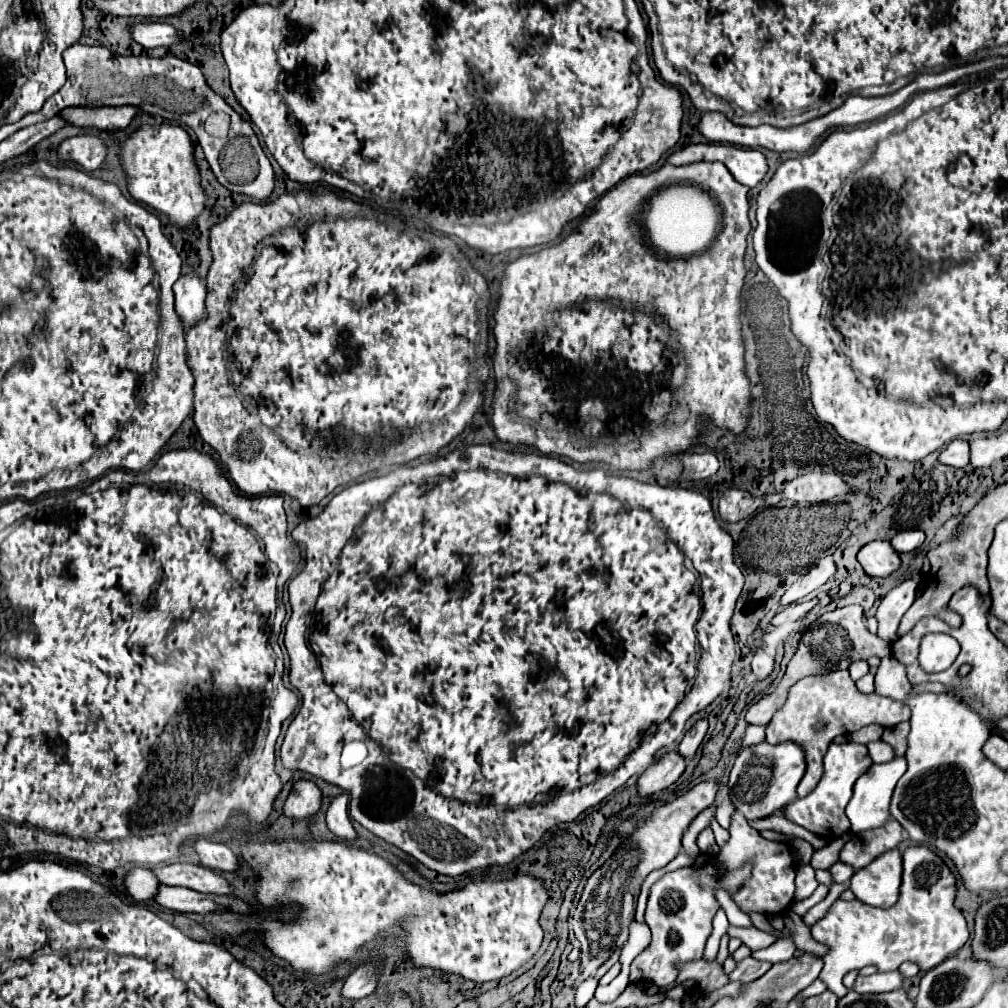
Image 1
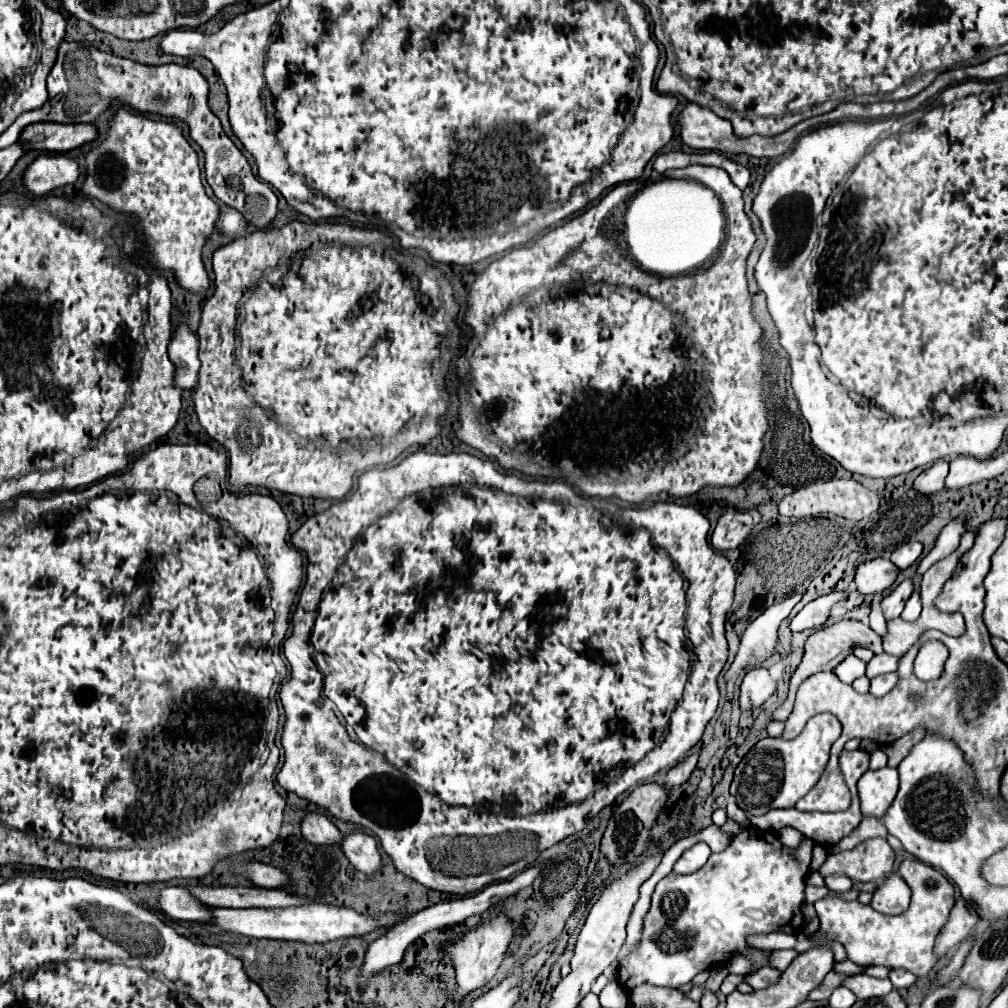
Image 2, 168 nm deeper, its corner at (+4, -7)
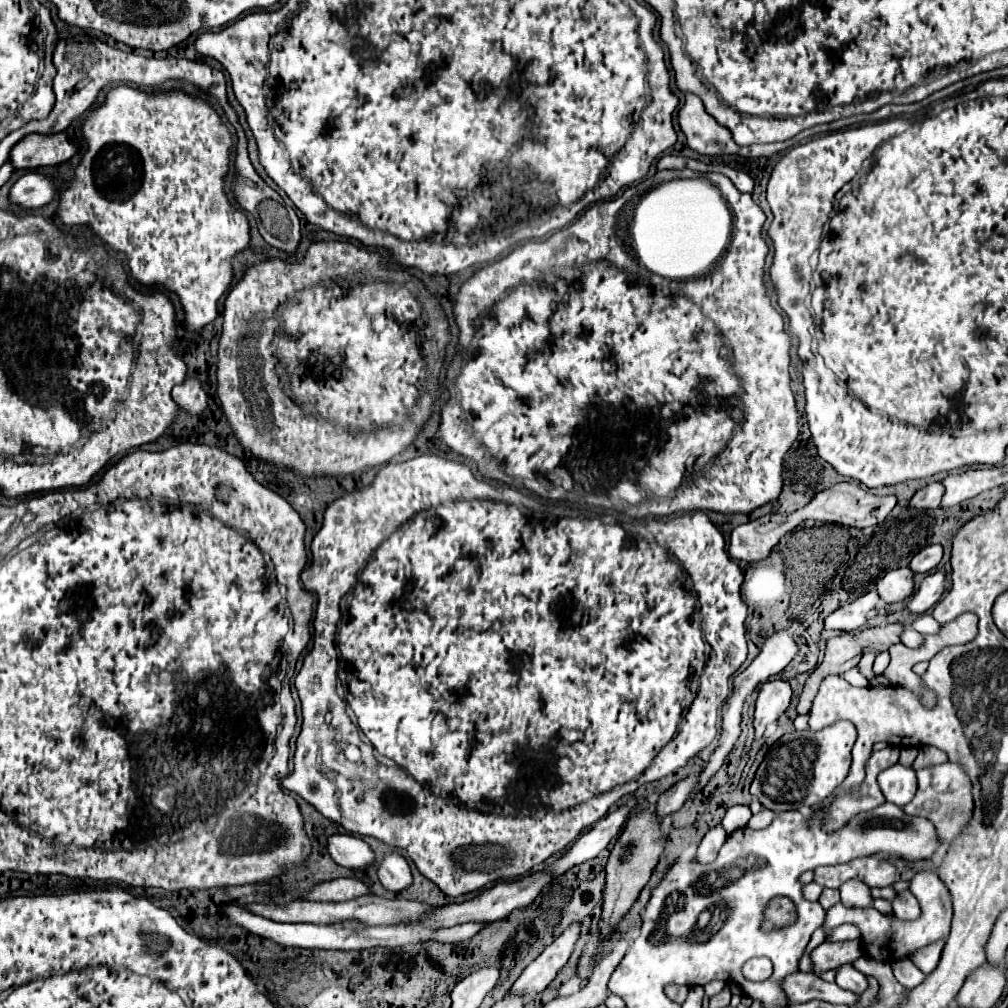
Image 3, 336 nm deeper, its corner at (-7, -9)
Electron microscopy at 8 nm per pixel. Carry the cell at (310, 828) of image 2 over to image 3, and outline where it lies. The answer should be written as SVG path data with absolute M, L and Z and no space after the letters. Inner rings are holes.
M347 833L331 835L327 839L327 851L335 863L349 869L363 869L375 859L371 847L363 839Z

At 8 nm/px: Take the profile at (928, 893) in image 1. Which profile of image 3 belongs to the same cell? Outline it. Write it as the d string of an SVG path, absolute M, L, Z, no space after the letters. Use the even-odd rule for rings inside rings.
M919 871L911 879L911 891L915 891L915 897L917 897L917 901L921 905L921 917L915 919L915 921L901 921L901 919L897 919L893 915L879 913L873 905L867 907L867 909L847 909L843 903L837 903L831 909L827 909L825 929L831 931L833 927L839 927L841 923L851 923L851 925L859 927L861 941L863 941L863 947L865 947L863 951L865 951L865 955L869 959L891 963L891 961L899 961L903 957L909 957L917 949L947 937L949 929L951 929L951 917L953 917L951 893L949 893L947 885L939 879L937 873Z

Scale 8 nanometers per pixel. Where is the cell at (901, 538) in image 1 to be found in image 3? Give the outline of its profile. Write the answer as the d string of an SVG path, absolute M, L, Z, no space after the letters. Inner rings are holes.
M929 545L925 549L921 549L917 555L913 555L909 569L913 569L915 573L927 573L931 571L943 557L943 547L941 545Z

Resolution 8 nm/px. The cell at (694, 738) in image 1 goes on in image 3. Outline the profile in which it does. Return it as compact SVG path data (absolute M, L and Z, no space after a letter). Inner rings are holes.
M689 775L689 777L681 779L679 783L675 783L671 789L667 789L665 793L661 793L655 813L659 817L665 817L669 813L679 811L683 807L683 803L687 801L687 797L691 795L691 789L695 789L695 781L699 781L699 775Z

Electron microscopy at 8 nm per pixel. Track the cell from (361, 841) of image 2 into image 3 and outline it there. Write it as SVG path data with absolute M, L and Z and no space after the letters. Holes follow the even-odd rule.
M391 851L385 853L383 861L377 867L379 883L389 891L403 891L407 885L411 885L411 871L403 855Z

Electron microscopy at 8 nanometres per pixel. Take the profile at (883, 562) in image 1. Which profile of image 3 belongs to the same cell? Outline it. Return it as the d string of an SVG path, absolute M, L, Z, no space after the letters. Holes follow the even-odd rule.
M899 567L887 571L875 581L877 593L885 603L903 601L913 593L913 571L909 567Z

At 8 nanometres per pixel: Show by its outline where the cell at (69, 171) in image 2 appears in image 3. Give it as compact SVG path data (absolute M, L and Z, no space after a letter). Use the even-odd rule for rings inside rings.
M39 171L25 173L13 187L11 187L11 201L21 205L23 209L37 209L47 205L57 193L55 181Z

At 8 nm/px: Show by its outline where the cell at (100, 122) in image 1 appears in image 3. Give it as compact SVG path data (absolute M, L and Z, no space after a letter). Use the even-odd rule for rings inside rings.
M29 133L23 137L11 151L11 161L15 169L37 169L51 167L71 159L79 151L79 143L73 141L67 133L57 135L35 135Z

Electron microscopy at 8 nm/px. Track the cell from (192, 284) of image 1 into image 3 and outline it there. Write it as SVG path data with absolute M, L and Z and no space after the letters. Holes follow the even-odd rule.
M187 377L181 385L175 385L171 395L179 403L181 409L185 409L193 415L199 415L207 407L207 395L205 395L199 379Z

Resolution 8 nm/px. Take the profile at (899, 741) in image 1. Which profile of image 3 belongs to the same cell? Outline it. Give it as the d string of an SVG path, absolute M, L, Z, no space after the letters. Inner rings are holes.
M921 747L919 755L915 759L915 765L911 765L911 769L921 769L921 767L931 767L931 765L939 765L945 763L947 755L937 749L937 747Z

